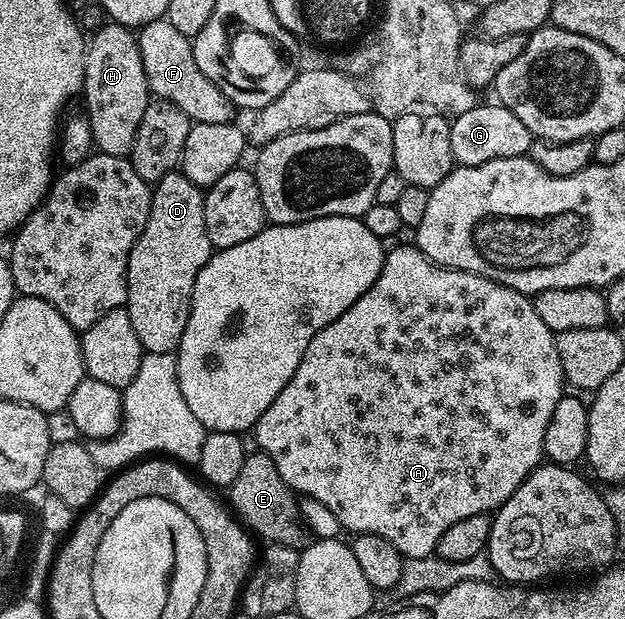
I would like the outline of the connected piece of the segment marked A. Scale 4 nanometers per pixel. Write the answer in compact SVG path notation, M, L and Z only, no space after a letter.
M396 245L393 248L393 251L391 248L385 254L384 264L374 281L374 285L370 285L370 289L366 289L366 293L362 293L362 297L358 297L358 301L354 301L354 305L350 305L350 309L346 309L346 313L342 313L342 317L330 321L330 325L326 325L321 331L314 333L310 345L306 345L306 353L302 353L302 361L298 361L298 369L294 369L294 377L290 377L290 381L286 381L286 389L282 389L282 393L278 393L278 397L274 397L270 409L266 409L266 413L262 413L262 417L256 423L254 428L254 434L256 434L255 446L259 450L265 451L270 457L270 461L274 461L274 465L278 465L278 473L282 473L282 481L286 481L288 487L301 496L309 495L314 502L321 503L346 530L352 531L351 533L356 535L386 537L386 541L390 541L390 545L397 547L408 559L421 559L435 552L438 537L442 537L442 533L446 533L446 529L450 529L450 525L455 525L457 521L462 521L465 517L495 512L496 508L502 506L512 496L514 489L518 489L518 485L522 485L522 481L526 481L528 474L535 467L541 466L542 460L545 458L546 425L550 425L550 416L554 414L554 405L558 405L558 401L566 394L566 380L562 361L558 357L556 335L542 321L542 317L538 317L538 309L534 309L532 299L529 296L522 294L521 291L510 289L498 281L490 281L478 273L440 267L436 263L431 263L416 246Z

